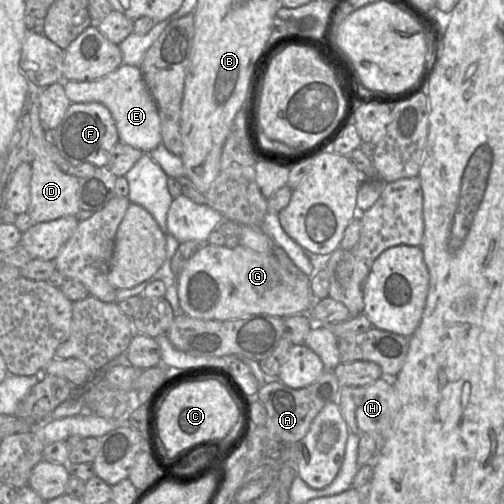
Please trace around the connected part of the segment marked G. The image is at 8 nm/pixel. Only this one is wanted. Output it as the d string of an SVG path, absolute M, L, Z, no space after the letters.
M205 244L188 260L176 279L180 310L188 317L198 320L227 321L252 315L286 318L308 314L315 302L310 291L309 281L301 281L291 274L273 253L259 253L245 246L228 248Z

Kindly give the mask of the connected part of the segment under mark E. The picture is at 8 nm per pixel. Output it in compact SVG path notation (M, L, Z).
M122 64L114 72L93 81L64 81L64 89L71 103L98 102L107 107L115 121L120 143L144 153L162 144L158 109L139 66Z

